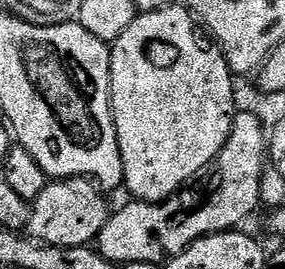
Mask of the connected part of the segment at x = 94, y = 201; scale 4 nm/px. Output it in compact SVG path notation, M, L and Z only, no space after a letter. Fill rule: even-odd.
M60 179L48 182L45 193L37 197L31 209L31 219L25 231L30 238L49 247L86 247L98 240L107 218L113 213L107 208L108 196L90 179Z

